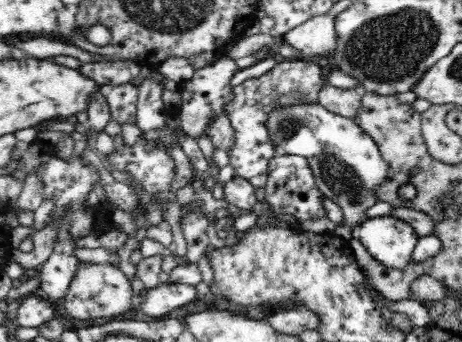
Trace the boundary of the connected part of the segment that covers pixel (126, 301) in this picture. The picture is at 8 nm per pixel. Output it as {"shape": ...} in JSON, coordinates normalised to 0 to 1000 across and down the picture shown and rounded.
{"shape":[[[175,766],[145,857],[126,877],[126,886],[134,892],[147,924],[171,944],[177,933],[247,930],[251,921],[262,921],[284,904],[288,868],[281,816],[262,792],[258,775]]]}

